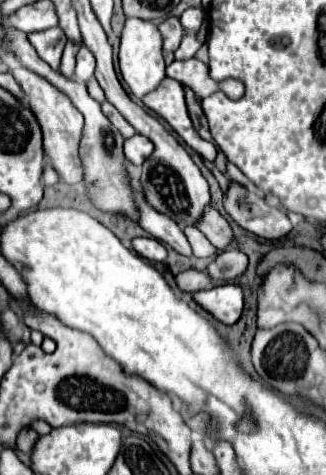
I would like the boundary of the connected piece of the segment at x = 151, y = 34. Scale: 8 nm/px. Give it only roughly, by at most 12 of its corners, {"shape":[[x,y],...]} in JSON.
{"shape":[[127,17],[119,65],[135,99],[165,77],[163,39]]}

